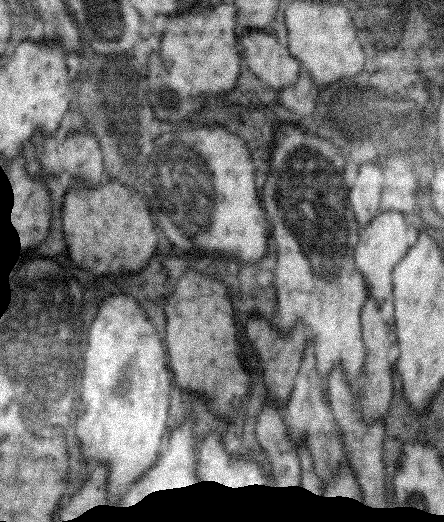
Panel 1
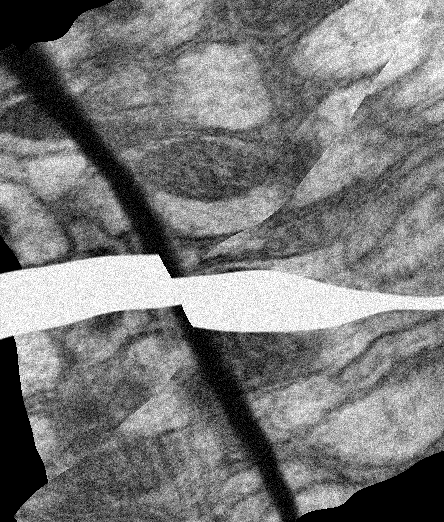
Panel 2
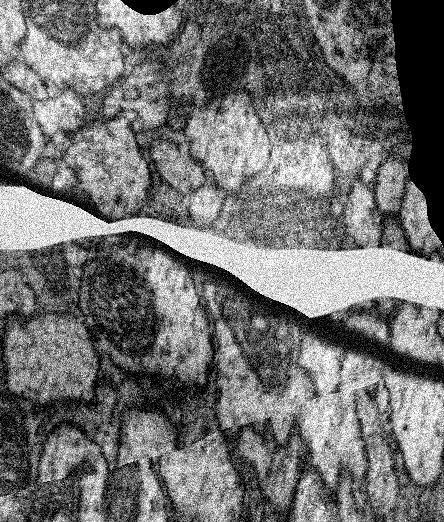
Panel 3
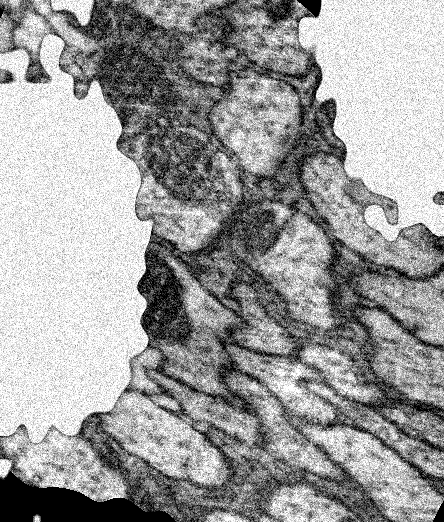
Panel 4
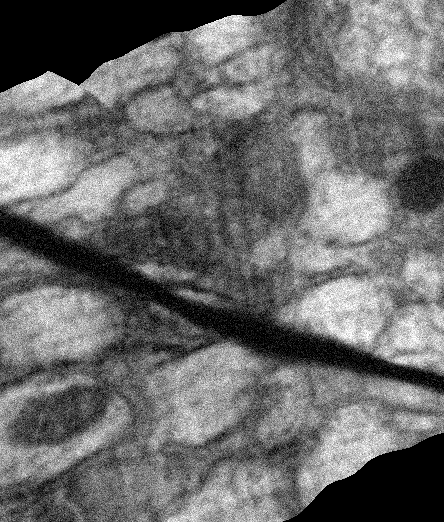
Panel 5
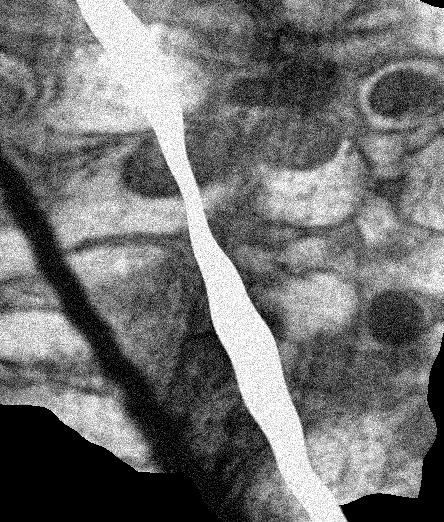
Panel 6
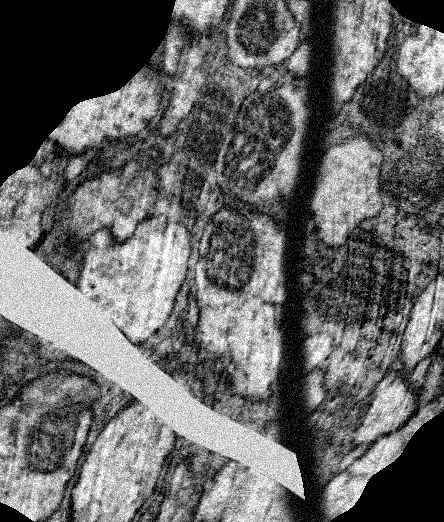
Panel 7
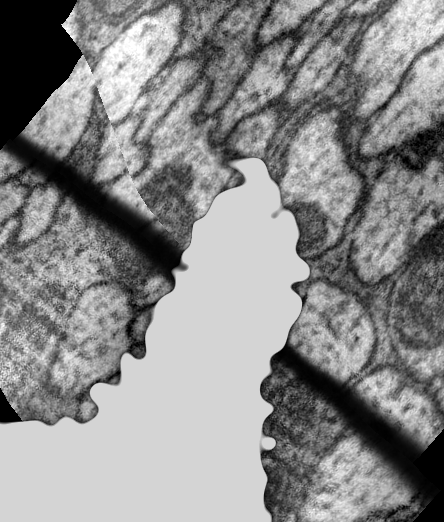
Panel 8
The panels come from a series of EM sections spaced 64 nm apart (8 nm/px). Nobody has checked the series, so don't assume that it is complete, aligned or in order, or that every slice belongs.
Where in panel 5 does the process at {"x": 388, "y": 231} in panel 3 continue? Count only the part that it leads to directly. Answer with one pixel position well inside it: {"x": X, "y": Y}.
{"x": 192, "y": 77}

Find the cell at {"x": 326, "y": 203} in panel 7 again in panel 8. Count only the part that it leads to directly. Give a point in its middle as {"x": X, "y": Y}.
{"x": 95, "y": 345}

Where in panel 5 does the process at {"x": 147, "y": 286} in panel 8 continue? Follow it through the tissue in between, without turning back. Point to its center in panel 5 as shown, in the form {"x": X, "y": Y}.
{"x": 269, "y": 249}

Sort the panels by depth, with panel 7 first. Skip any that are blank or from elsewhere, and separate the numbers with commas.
7, 6, 5, 3, 1, 2, 4, 8

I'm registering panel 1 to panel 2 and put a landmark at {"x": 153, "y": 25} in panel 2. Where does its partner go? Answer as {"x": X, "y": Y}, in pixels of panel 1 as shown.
{"x": 23, "y": 184}

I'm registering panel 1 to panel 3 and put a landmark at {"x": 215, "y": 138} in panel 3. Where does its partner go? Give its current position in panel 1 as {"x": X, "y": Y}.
{"x": 312, "y": 48}

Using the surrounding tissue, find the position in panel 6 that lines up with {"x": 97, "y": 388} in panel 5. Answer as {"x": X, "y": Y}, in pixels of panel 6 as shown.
{"x": 16, "y": 116}

